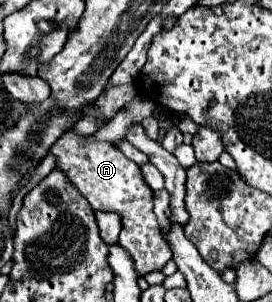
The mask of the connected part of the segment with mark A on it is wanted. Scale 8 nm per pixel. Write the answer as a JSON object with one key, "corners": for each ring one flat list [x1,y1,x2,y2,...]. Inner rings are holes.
{"corners":[[72,131,64,133,50,149,58,167,68,175,74,187,88,199,94,211,114,211,122,217,120,245,132,255,138,275,160,271,172,257,168,243,160,235,158,219,152,211,152,189,146,185,140,167,120,153,112,143,80,139],[94,145,94,147,92,147]]}

